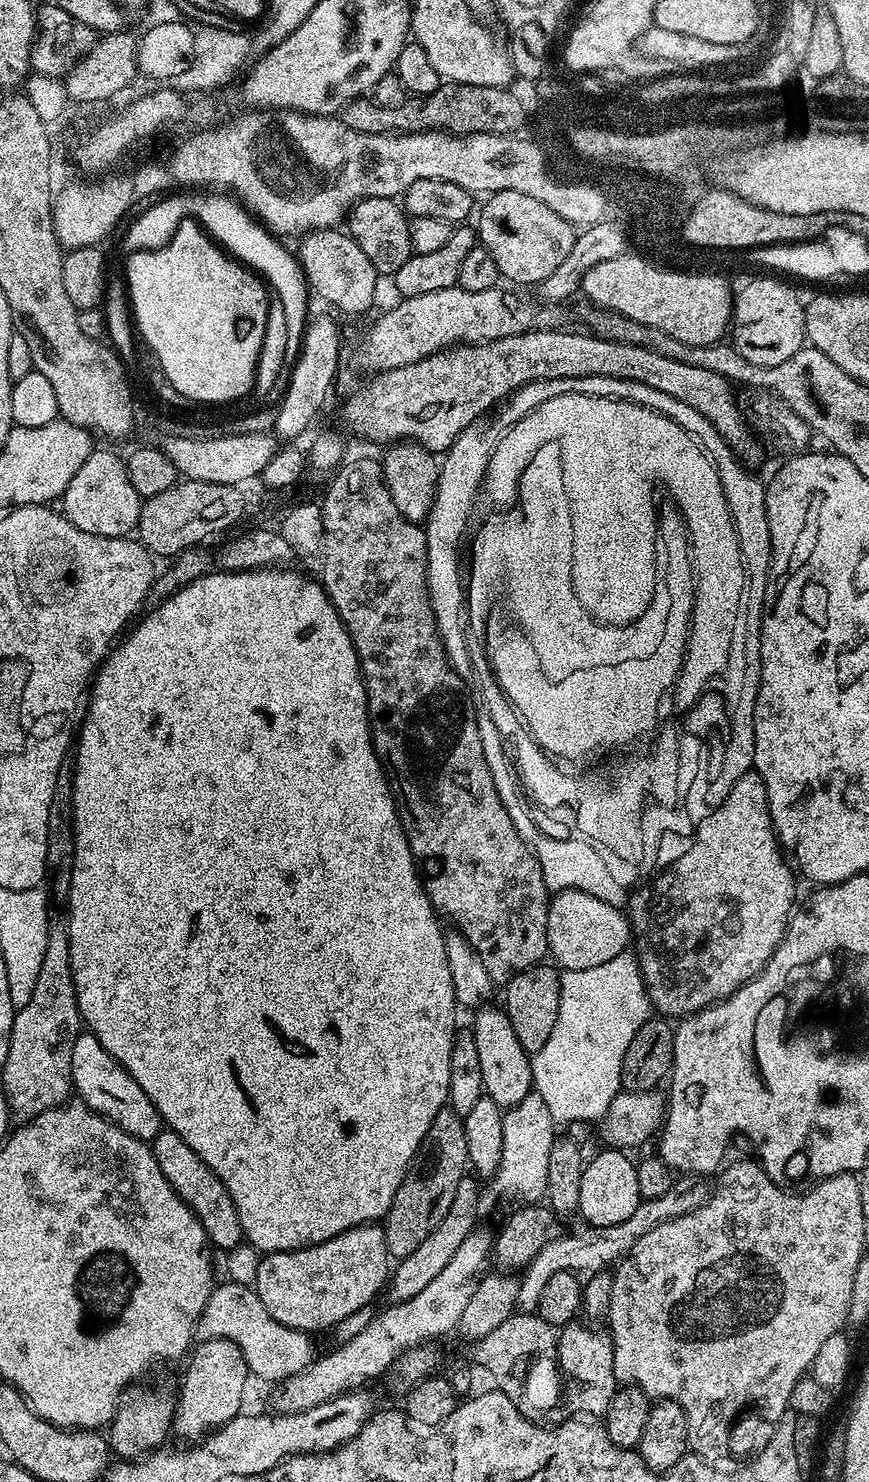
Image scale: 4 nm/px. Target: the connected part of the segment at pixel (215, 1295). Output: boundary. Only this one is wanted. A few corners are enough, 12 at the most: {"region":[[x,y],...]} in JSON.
{"region":[[217,1283],[197,1341],[226,1338],[253,1377],[279,1382],[318,1358],[255,1287]]}

